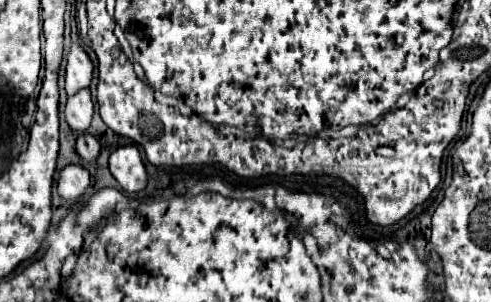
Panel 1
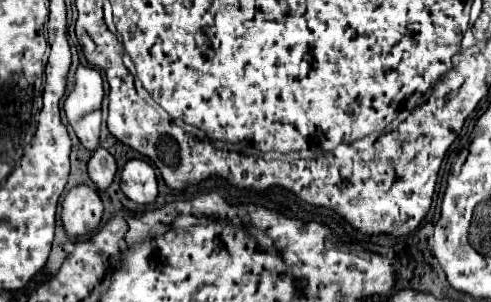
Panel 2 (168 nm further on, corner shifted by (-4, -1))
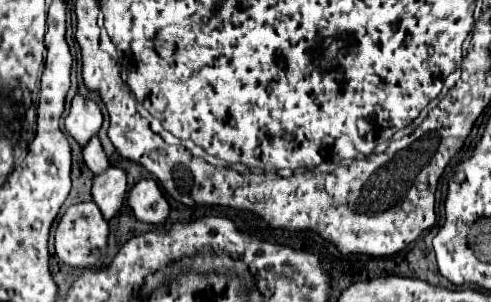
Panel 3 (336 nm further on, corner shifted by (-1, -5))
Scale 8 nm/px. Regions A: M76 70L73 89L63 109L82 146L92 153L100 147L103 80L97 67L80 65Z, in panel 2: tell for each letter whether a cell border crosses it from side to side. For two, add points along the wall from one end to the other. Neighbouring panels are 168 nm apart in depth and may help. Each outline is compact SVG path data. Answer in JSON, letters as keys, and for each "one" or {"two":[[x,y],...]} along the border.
{"A":{"two":[[99,110],[88,111],[70,123]]}}

